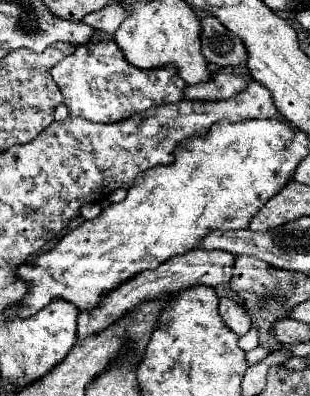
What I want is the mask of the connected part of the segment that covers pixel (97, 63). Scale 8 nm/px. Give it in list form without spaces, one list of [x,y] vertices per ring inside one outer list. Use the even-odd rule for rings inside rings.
[[[113,39],[77,45],[73,55],[67,55],[51,69],[51,75],[69,107],[69,117],[81,117],[93,123],[119,123],[153,107],[177,103],[183,99],[185,89],[185,81],[177,75],[177,67],[131,67]]]

